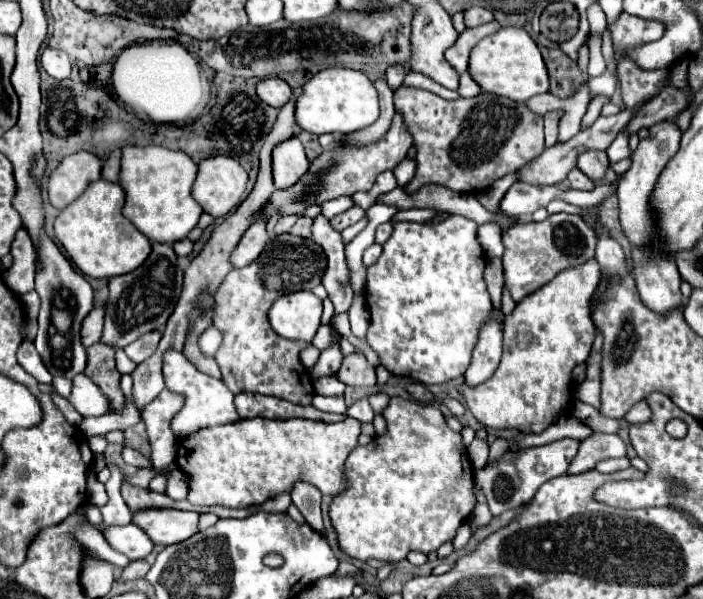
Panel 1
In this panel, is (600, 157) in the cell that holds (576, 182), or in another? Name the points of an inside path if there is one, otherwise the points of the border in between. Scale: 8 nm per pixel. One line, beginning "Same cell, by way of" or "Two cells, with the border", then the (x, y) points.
Two cells, with the border (577, 167), (579, 168), (579, 170), (582, 170), (593, 181)

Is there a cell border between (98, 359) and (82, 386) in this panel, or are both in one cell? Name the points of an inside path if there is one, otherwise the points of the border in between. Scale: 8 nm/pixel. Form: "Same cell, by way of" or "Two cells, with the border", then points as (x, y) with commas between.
Two cells, with the border (84, 373), (111, 399), (114, 411)

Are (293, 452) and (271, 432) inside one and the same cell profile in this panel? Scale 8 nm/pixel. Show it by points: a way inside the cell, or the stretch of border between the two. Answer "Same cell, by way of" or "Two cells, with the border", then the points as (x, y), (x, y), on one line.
Same cell, by way of (281, 445)

